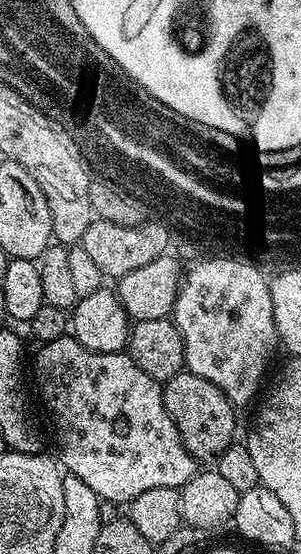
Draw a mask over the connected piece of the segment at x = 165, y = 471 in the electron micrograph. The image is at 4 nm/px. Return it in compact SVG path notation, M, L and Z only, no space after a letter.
M65 336L58 340L50 340L39 347L36 354L36 386L40 389L40 398L44 401L44 406L48 409L48 414L52 417L52 426L56 429L56 442L60 445L58 461L67 473L78 476L78 480L83 480L97 496L101 503L124 502L131 504L135 498L142 496L142 492L150 492L150 488L179 488L184 486L198 472L197 459L186 448L174 420L170 420L170 412L166 412L164 403L164 392L161 383L155 382L126 352L115 354L114 352L90 352L90 348L82 348L78 340L71 336Z

